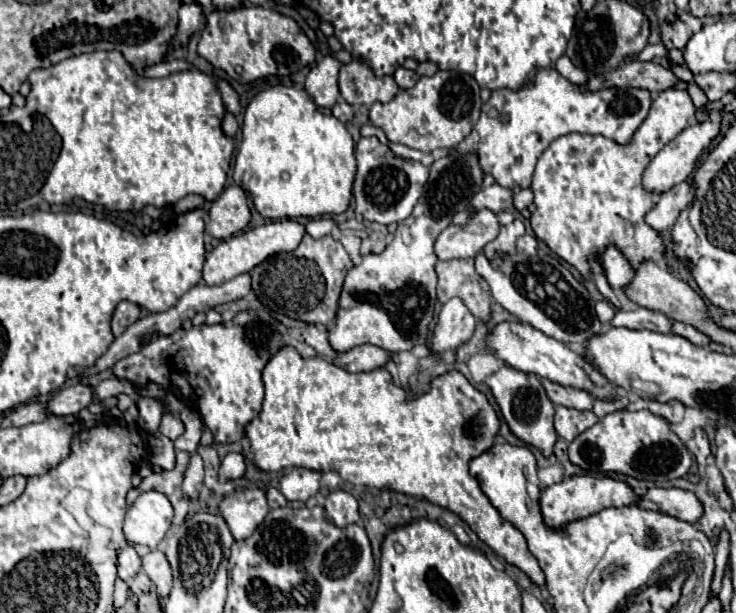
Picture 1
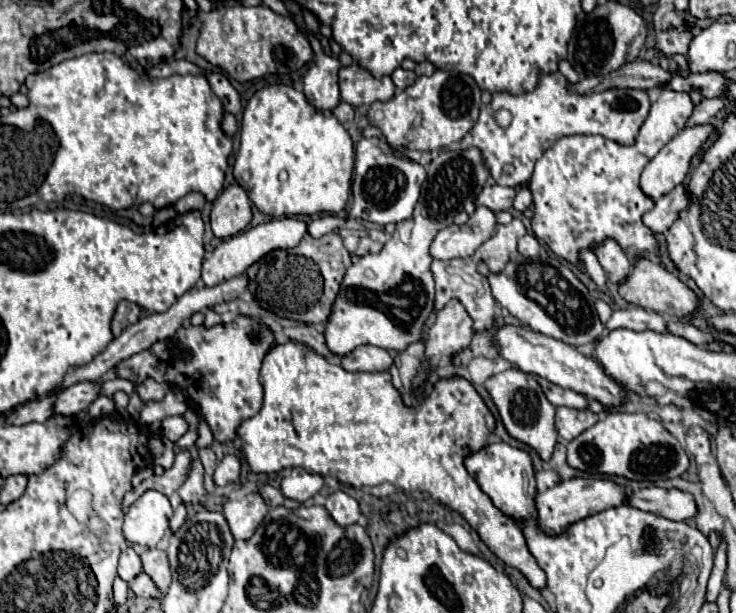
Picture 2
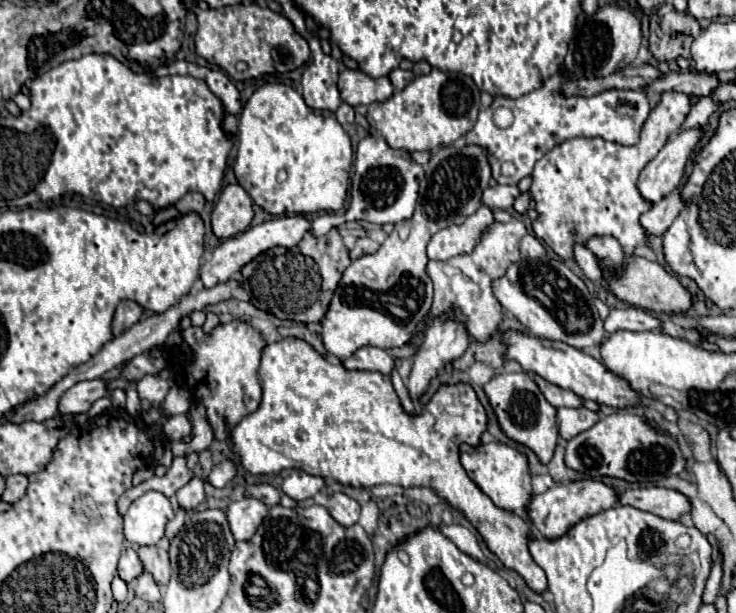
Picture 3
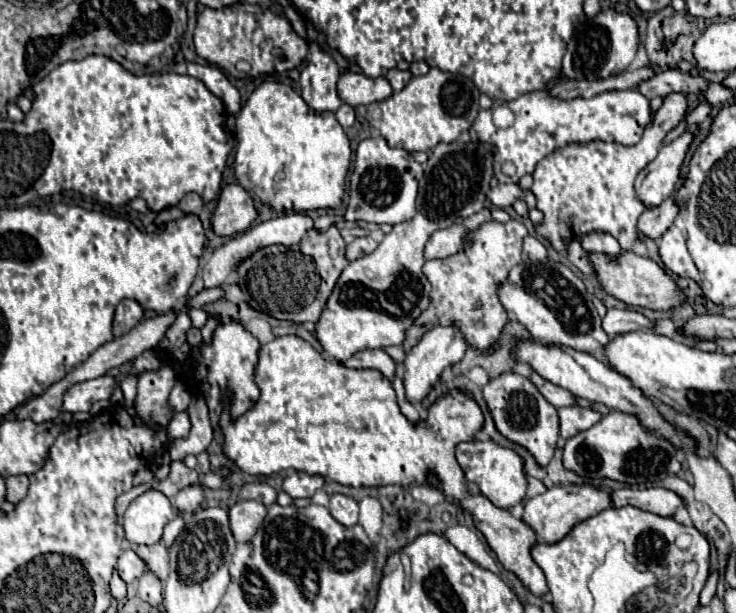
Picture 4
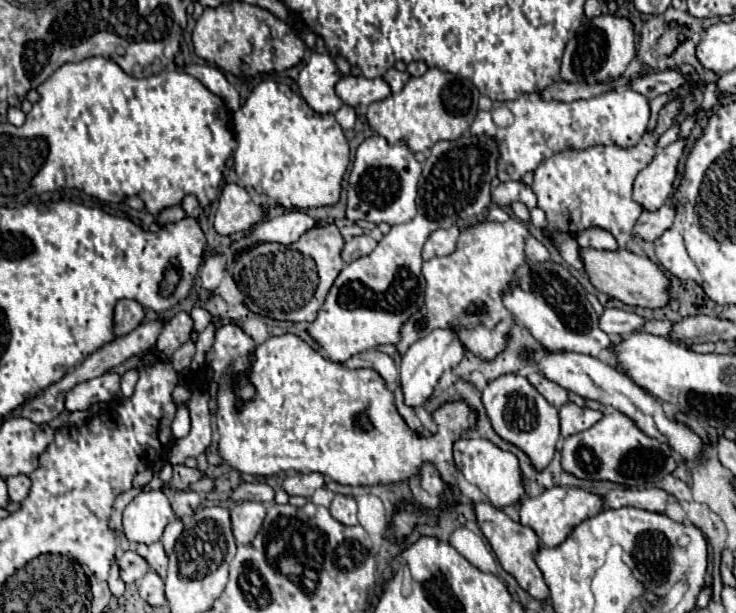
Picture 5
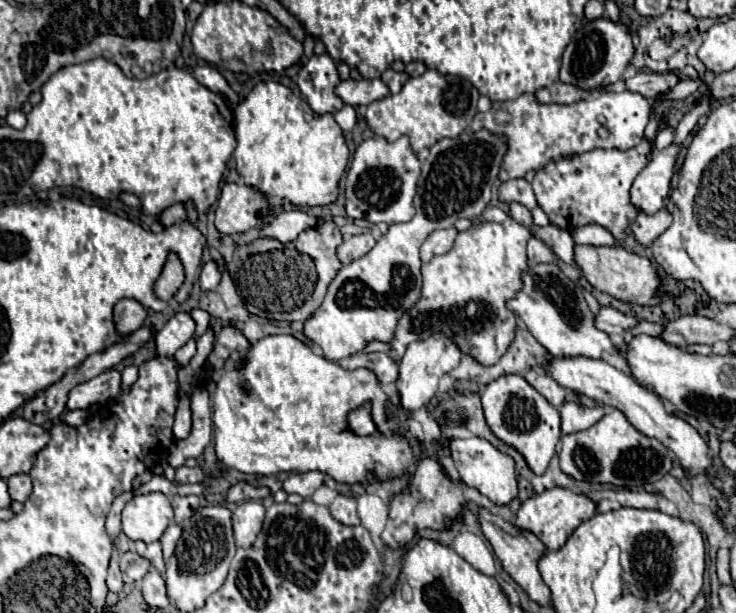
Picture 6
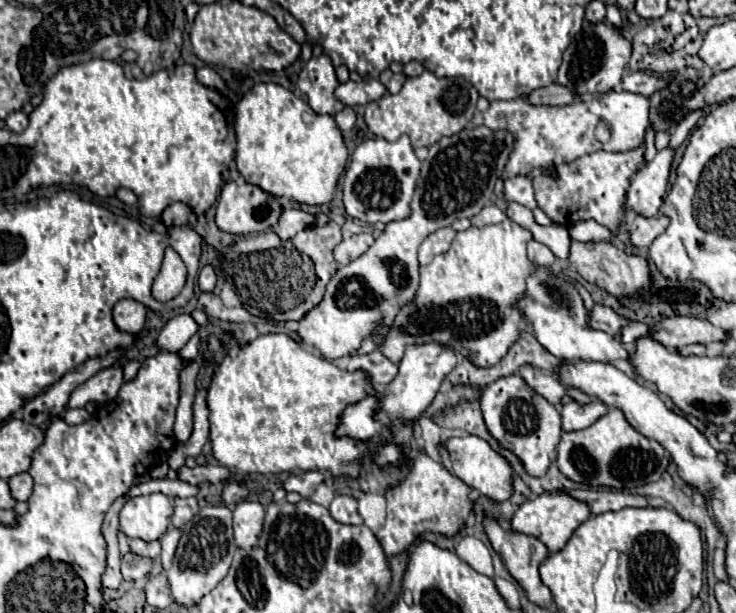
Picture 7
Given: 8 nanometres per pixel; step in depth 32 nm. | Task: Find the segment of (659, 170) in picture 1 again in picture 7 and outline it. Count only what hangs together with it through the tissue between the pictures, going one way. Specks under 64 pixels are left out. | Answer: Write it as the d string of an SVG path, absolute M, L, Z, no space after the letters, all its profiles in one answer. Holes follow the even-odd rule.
M664 148L632 178L632 184L628 188L628 208L632 212L642 216L658 214L668 192L672 160L674 148Z

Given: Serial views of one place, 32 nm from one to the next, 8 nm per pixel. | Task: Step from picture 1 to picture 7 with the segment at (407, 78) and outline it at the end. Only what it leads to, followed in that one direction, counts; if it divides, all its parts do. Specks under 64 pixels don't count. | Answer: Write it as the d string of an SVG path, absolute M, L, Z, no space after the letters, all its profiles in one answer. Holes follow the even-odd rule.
M386 70L386 72L380 76L380 80L386 84L386 88L388 88L390 94L396 94L396 92L400 92L400 88L402 88L402 84L404 84L406 74L394 74L394 72Z

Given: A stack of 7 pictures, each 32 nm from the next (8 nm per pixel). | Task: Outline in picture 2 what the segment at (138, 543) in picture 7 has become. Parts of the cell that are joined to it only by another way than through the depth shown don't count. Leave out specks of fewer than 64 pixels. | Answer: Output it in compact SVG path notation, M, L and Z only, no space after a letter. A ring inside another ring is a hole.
M152 548L152 550L144 550L140 554L140 558L142 558L144 572L154 580L158 590L166 592L170 588L170 582L172 582L172 574L170 574L166 552L162 552L158 548Z

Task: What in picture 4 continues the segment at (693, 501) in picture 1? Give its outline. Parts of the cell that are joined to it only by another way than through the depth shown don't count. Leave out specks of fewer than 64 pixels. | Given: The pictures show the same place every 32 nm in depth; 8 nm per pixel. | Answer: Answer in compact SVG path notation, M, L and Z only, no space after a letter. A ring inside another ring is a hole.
M624 488L624 490L614 490L612 492L612 500L614 506L634 506L658 516L666 516L672 518L676 514L676 510L686 508L684 500L666 488L644 488L644 490L632 490L632 488Z

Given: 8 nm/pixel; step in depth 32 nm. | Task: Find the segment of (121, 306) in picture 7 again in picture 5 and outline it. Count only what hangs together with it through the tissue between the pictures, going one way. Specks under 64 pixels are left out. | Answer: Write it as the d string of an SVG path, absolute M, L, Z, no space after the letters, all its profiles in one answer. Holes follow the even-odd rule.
M120 300L114 308L114 334L124 336L144 318L144 308L136 300Z

